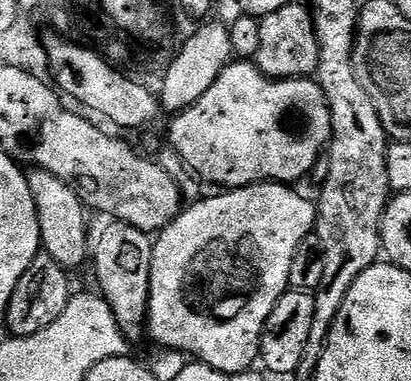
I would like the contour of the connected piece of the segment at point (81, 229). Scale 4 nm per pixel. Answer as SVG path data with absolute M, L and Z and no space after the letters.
M41 167L30 169L26 175L28 187L35 200L36 214L39 216L40 236L44 253L49 254L66 270L79 267L87 258L91 248L91 238L87 232L87 210L77 191L65 181Z

